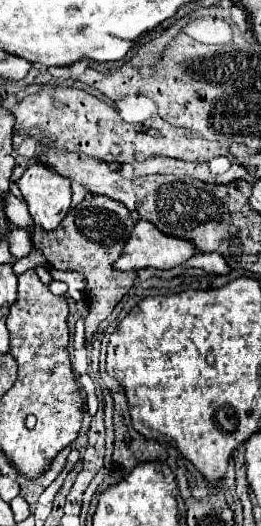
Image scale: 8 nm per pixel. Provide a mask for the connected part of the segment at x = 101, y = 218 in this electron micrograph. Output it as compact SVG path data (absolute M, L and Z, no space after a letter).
M86 195L82 203L78 203L66 219L54 229L46 231L38 225L32 227L32 243L34 249L42 251L44 257L62 271L76 271L86 279L86 301L88 301L88 317L86 323L86 341L90 341L96 333L96 327L100 321L104 321L116 307L116 303L132 289L134 279L138 277L138 271L118 271L114 267L114 259L122 255L122 249L126 241L130 239L130 233L134 225L138 223L138 215L128 211L122 203L114 199L106 199L102 195Z

